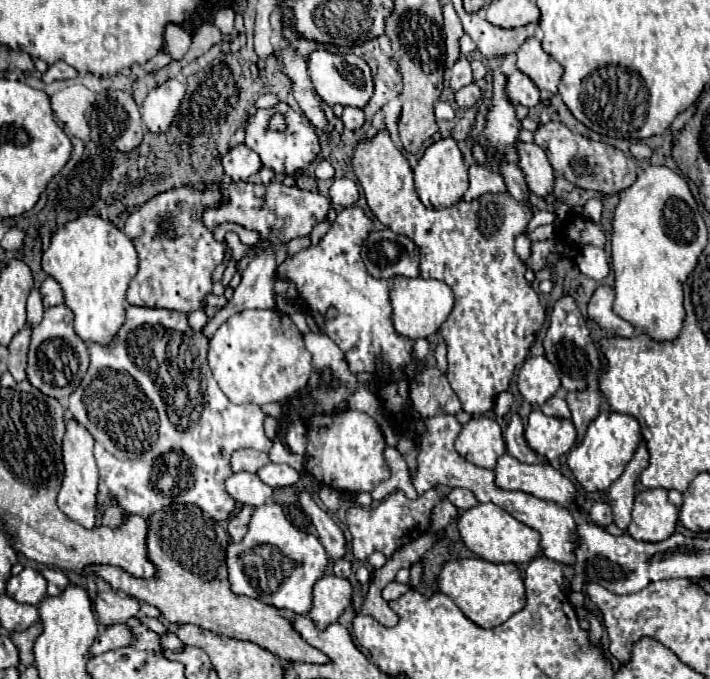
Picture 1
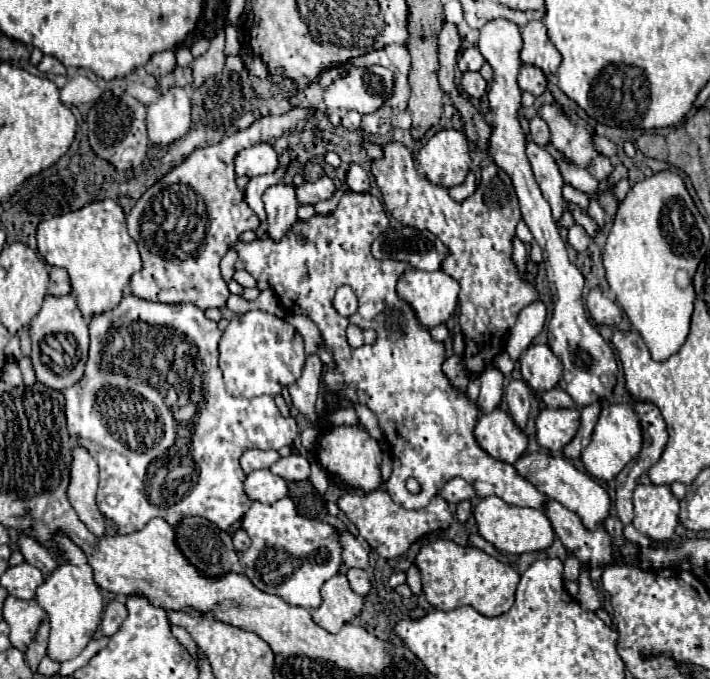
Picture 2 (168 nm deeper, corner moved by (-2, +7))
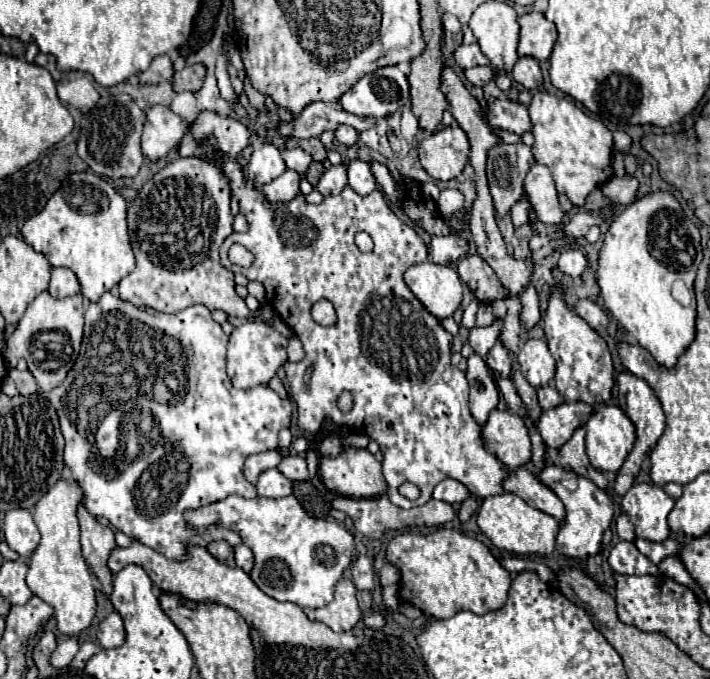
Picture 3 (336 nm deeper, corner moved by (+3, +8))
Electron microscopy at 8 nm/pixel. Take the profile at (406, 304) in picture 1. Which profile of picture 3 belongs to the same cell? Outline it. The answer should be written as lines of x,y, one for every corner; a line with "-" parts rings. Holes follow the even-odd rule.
422,262
406,270
404,282
438,320
452,316
462,302
462,282
452,266

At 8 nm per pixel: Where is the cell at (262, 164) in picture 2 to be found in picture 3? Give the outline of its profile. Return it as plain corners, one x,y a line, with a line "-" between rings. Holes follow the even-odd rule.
262,144
252,152
252,158
248,166
244,168
244,176
254,180
256,188
262,184
272,182
276,176
280,176
286,170
282,164
282,156
274,144

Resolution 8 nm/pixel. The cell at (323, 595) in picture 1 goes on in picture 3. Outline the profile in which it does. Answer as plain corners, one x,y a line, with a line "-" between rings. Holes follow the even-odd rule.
342,578
336,584
332,602
316,610
306,610
306,614
310,620
322,622
334,632
350,630
362,618
362,610
358,608
358,602
356,602
356,586
352,584
352,580

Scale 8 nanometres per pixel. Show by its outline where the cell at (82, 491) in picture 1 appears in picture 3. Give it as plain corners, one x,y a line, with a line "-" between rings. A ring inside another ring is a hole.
78,506
78,520
80,520
80,532
82,532
82,554
92,570
92,574
100,580
102,590
110,594
112,590
112,574
106,568
108,554
112,548
116,548
114,532
106,526
102,526
88,510
86,506

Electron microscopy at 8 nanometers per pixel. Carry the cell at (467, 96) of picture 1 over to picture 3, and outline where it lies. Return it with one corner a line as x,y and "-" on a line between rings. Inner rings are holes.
474,66
474,68
464,70
464,76
466,76
466,80
468,80
470,84
482,88
482,86
486,86
486,84
492,80
494,70
492,70
492,66

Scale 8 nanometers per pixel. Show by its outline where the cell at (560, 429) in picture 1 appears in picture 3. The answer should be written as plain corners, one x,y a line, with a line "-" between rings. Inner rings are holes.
564,402
556,408
544,410
538,420
538,430
548,448
560,448
570,440
576,428
580,428
592,414
588,404

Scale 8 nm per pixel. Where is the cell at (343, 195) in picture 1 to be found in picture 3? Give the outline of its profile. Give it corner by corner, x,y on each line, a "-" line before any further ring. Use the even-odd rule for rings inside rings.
352,160
348,164
348,184
358,192
358,194
368,194
374,190
376,186
376,180
370,172
370,166
368,162
364,160

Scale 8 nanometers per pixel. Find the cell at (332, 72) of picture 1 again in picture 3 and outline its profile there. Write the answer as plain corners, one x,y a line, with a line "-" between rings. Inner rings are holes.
384,66
360,78
338,104
356,116
384,118
402,108
402,96
408,96
406,76
396,66

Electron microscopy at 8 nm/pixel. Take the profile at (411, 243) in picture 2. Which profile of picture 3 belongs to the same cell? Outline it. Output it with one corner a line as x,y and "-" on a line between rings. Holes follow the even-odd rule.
458,234
432,236
430,242
426,242
426,246
428,246
428,260
434,264
442,264
442,266
454,264
460,256
468,252
466,240
460,238

